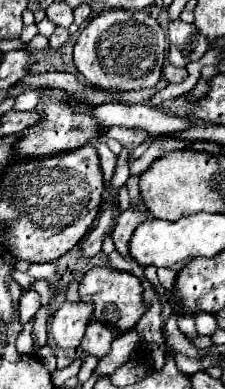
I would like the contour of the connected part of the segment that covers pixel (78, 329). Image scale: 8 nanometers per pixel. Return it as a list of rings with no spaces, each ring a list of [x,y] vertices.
[[[64,301],[52,317],[50,337],[60,349],[76,349],[84,337],[86,325],[92,319],[92,305]]]

